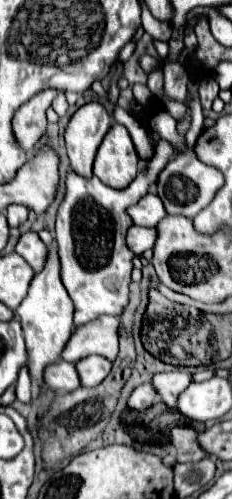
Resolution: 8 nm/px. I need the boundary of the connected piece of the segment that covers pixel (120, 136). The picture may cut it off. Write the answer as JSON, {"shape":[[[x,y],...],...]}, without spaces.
{"shape":[[[114,124],[104,136],[96,160],[94,176],[110,188],[126,188],[138,172],[138,154],[124,126]]]}

